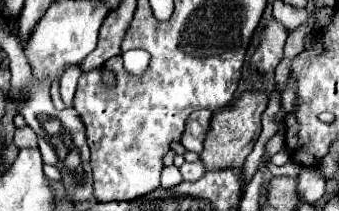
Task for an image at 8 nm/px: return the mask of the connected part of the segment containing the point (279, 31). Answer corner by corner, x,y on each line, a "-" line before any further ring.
279,21
267,23
261,45
255,51
255,55
251,57
251,67
265,71
265,73
273,71
277,67
277,63
283,59
285,39
287,39
287,29

